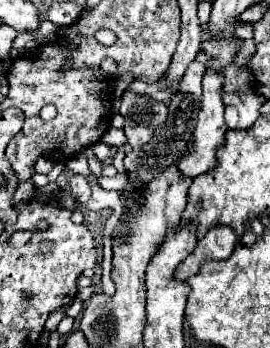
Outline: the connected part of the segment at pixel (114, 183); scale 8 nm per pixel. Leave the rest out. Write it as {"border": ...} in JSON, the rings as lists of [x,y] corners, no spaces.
{"border":[[[118,173],[116,177],[108,179],[108,177],[98,177],[96,183],[100,183],[104,189],[116,189],[120,191],[124,185],[126,185],[126,173]]]}

